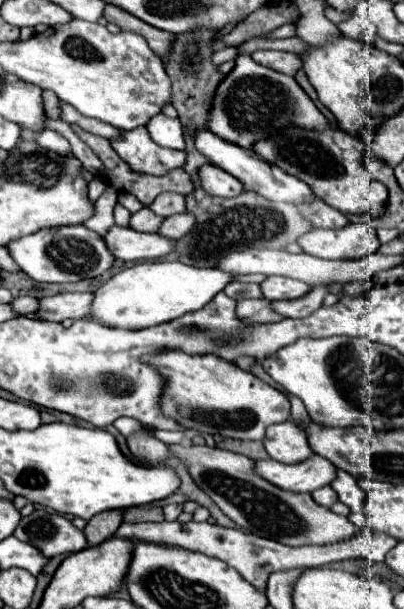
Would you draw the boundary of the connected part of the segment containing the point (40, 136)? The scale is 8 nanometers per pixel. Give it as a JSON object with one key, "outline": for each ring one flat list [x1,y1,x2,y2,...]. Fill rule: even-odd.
{"outline":[[23,129,21,139,35,139,41,147,45,145,45,149,57,151,59,155,69,155,69,153,71,153,69,141,67,141,63,135,59,135,57,131,45,129,45,131,41,131,41,133,33,133,33,131,29,131,29,129]]}

